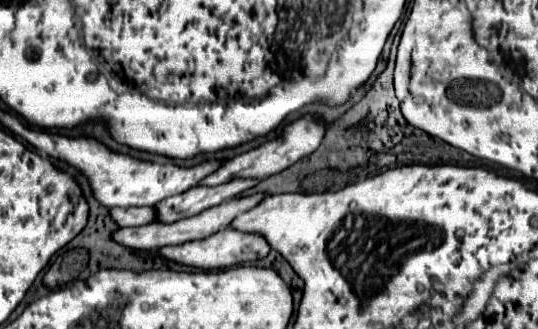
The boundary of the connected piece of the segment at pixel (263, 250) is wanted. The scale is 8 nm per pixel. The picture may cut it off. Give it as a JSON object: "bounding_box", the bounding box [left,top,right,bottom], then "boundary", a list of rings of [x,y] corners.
{"bounding_box":[160,228,272,270],"boundary":[[[226,228],[222,232],[216,232],[214,236],[210,236],[206,240],[160,248],[160,254],[164,258],[174,260],[174,262],[184,264],[184,266],[196,266],[196,268],[204,268],[204,270],[208,270],[208,268],[210,270],[218,270],[218,268],[228,268],[228,266],[236,266],[236,264],[242,264],[242,262],[254,262],[258,258],[268,256],[270,250],[272,250],[272,246],[268,244],[268,240],[260,238],[258,234],[240,232],[236,228]]]}

